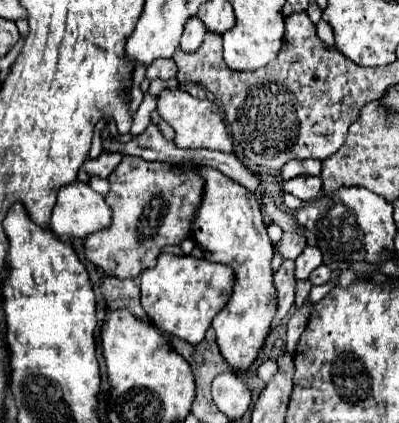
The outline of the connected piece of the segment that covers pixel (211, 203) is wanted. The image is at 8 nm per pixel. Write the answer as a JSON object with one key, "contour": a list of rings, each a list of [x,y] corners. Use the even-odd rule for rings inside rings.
{"contour":[[[202,167],[204,175],[204,199],[192,225],[192,237],[202,247],[204,259],[230,265],[236,271],[234,293],[224,309],[214,317],[212,327],[216,331],[216,343],[234,371],[246,371],[258,357],[268,337],[272,319],[276,315],[276,287],[274,271],[270,267],[274,245],[266,233],[266,223],[252,191],[222,175],[216,169]]]}

